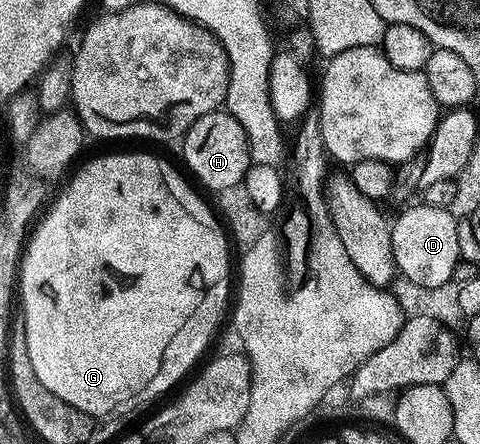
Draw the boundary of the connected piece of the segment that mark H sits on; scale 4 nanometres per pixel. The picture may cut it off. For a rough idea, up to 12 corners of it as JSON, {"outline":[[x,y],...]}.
{"outline":[[231,113],[200,115],[180,144],[189,176],[218,194],[252,164]]}

